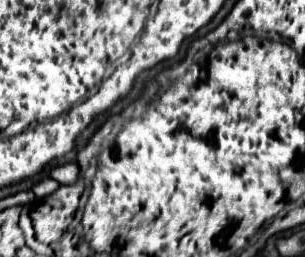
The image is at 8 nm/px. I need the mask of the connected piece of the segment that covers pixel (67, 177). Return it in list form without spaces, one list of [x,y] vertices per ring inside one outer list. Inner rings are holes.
[[[75,162],[63,164],[63,166],[55,166],[50,173],[50,177],[57,180],[59,184],[73,184],[79,176],[79,166]]]

